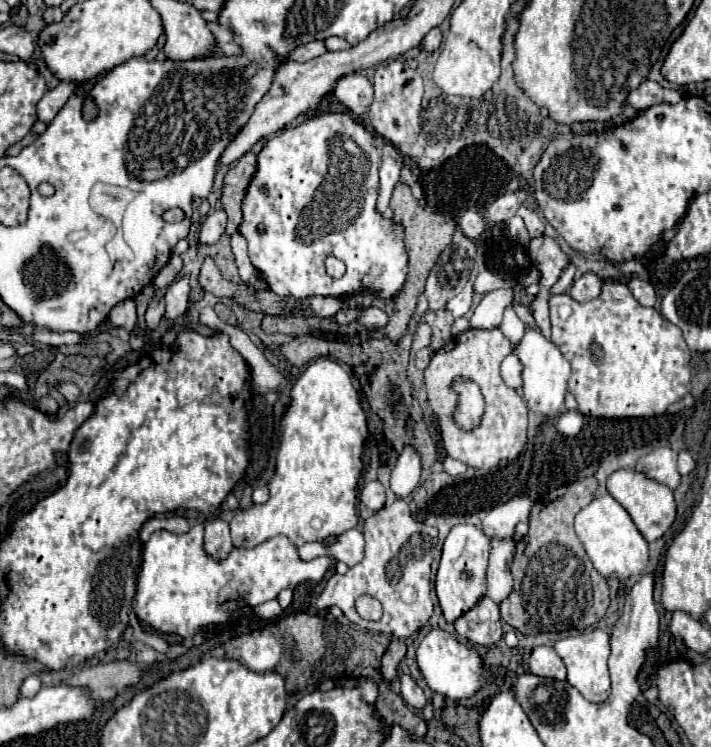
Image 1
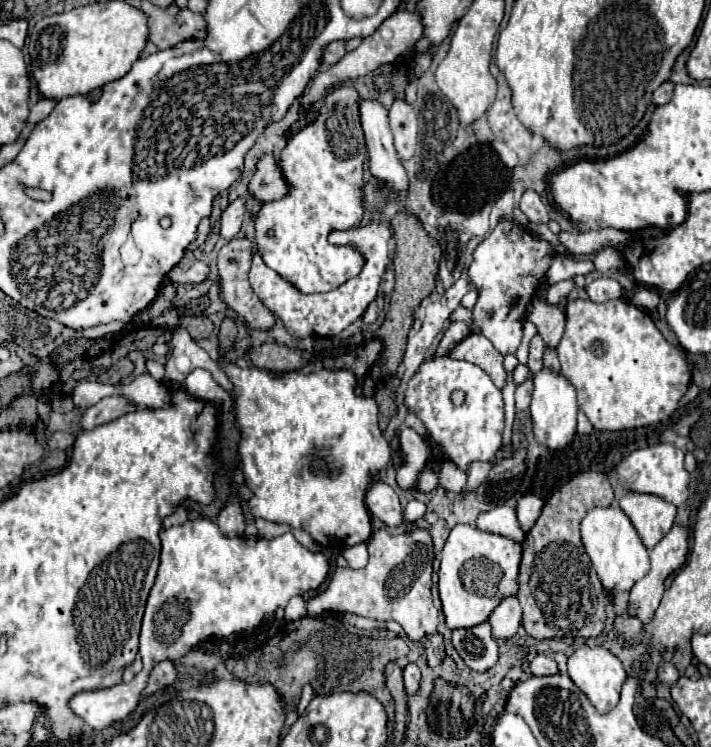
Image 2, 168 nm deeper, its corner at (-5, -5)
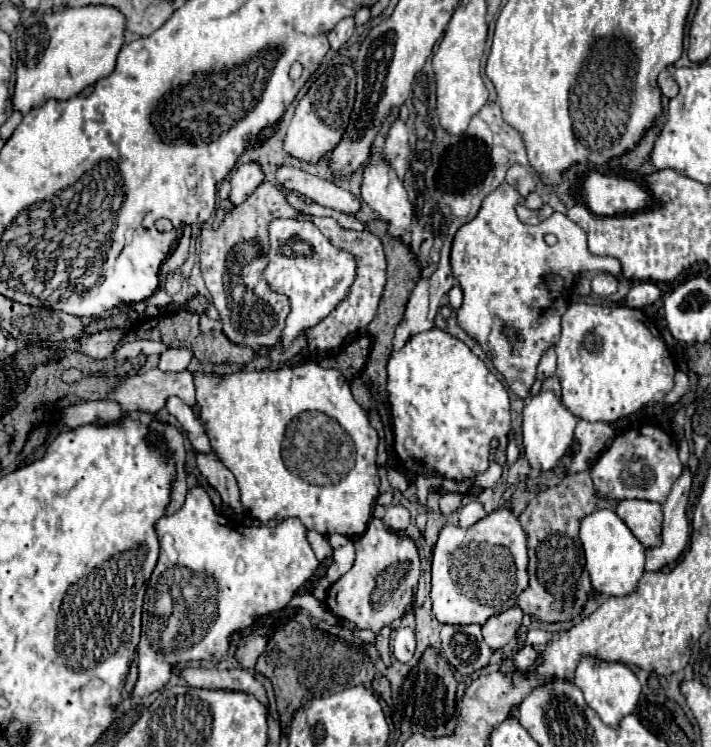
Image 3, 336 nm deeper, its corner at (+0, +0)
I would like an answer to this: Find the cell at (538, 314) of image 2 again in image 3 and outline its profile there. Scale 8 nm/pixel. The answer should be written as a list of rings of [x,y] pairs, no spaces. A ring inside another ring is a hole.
[[[548,349],[548,351],[546,351],[546,355],[542,357],[540,365],[538,365],[536,377],[538,377],[540,381],[544,381],[544,379],[552,377],[552,375],[554,375],[554,371],[556,371],[556,353],[554,353],[552,349]]]

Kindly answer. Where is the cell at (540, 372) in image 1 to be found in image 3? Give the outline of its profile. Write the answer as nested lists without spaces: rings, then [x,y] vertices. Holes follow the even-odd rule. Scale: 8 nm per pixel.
[[[540,391],[536,397],[530,397],[522,415],[524,415],[524,423],[522,423],[524,455],[530,467],[538,471],[552,471],[574,441],[576,417],[560,403],[560,399],[552,391]]]

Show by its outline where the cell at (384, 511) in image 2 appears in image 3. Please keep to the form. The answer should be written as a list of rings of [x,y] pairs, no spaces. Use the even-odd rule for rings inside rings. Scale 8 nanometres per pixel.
[[[390,505],[384,515],[384,525],[392,531],[406,531],[410,525],[410,511],[400,505]]]

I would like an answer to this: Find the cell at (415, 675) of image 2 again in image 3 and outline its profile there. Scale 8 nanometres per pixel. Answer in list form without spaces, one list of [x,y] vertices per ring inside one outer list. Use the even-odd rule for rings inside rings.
[[[402,627],[396,631],[396,639],[394,639],[394,657],[398,661],[410,661],[410,657],[414,655],[414,647],[416,647],[416,641],[414,641],[414,631],[412,627]]]

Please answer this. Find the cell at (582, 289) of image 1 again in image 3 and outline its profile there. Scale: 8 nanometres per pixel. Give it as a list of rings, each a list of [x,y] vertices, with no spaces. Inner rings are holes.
[[[598,273],[592,279],[592,293],[600,295],[600,297],[608,297],[608,295],[616,293],[616,289],[618,289],[618,281],[610,273]]]

